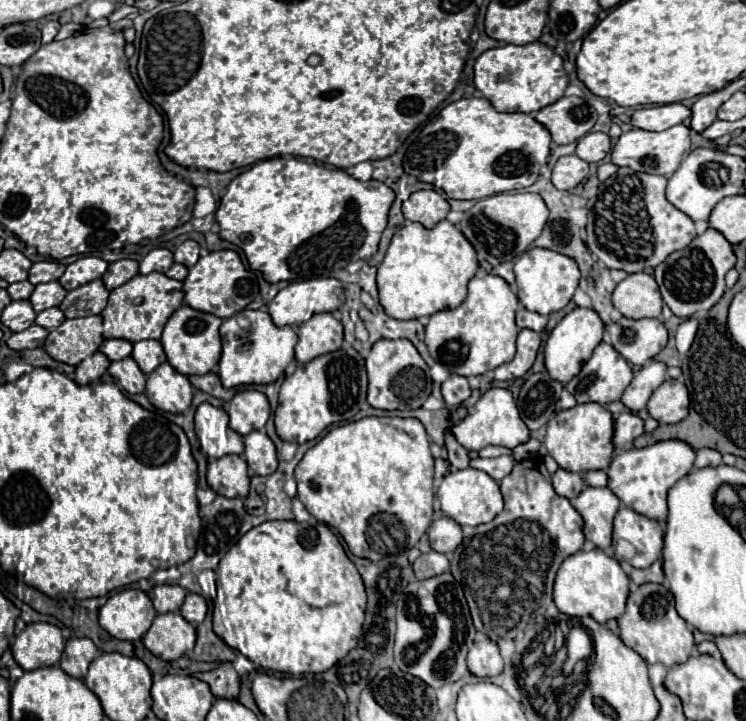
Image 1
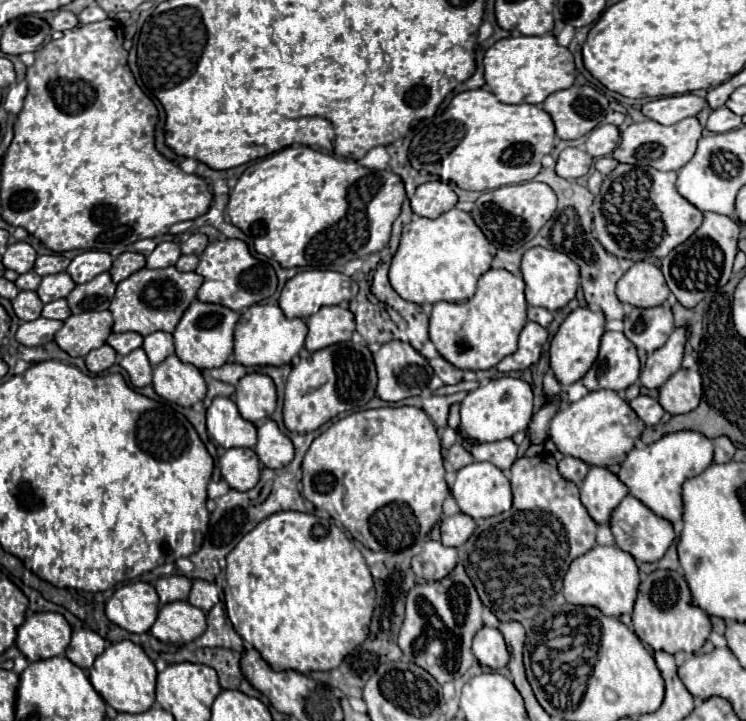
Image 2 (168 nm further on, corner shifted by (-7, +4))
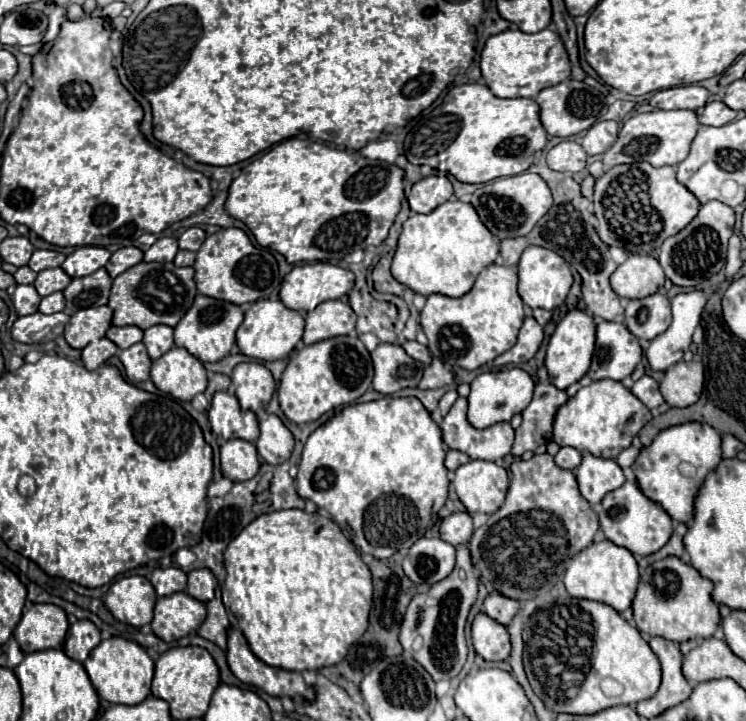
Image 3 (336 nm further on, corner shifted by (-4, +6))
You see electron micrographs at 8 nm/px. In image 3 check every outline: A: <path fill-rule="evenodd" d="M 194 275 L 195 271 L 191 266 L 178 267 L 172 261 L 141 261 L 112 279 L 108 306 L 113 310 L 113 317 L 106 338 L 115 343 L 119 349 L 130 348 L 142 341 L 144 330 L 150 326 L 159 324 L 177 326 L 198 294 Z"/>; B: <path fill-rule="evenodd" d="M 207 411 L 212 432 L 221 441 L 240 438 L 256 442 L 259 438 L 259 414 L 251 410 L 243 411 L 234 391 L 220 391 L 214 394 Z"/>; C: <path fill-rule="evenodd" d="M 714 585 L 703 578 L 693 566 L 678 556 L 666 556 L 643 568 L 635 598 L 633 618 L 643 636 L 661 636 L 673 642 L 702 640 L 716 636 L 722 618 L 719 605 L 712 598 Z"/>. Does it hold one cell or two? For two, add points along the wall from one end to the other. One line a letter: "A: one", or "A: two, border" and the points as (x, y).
A: two, border (112, 325), (132, 324), (143, 330)
B: one
C: one

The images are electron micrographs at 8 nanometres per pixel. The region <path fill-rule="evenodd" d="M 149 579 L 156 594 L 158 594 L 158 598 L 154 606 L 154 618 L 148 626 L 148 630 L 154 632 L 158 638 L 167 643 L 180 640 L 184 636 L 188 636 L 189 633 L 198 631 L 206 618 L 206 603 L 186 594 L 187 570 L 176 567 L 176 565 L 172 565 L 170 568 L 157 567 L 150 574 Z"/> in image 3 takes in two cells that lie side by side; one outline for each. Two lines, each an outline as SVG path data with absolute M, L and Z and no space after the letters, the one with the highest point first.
M176 565L170 568L157 567L149 576L158 597L170 596L175 592L186 591L188 582L187 570Z
M186 591L175 592L156 599L154 618L148 630L167 643L177 641L198 631L206 614L206 603L192 598Z

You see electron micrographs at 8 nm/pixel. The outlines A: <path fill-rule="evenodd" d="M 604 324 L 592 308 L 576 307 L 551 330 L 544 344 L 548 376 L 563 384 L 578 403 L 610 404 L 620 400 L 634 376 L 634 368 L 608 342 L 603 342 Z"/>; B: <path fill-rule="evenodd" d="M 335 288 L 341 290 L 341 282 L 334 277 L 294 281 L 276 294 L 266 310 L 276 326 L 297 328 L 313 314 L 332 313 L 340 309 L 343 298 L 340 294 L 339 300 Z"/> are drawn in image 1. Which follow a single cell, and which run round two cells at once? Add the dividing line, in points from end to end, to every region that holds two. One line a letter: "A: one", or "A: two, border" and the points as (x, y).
A: two, border (602, 341), (592, 350), (591, 355), (576, 374), (563, 384)
B: one

